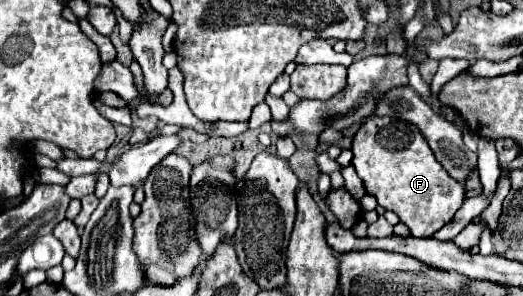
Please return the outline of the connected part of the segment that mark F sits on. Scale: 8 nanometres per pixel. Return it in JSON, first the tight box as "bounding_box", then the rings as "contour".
{"bounding_box":[353,117,465,237],"contour":[[[369,117],[353,137],[353,167],[363,179],[369,195],[375,195],[383,209],[399,215],[413,237],[431,237],[447,225],[461,203],[465,201],[465,187],[449,177],[439,165],[427,139],[413,123],[397,117]]]}

